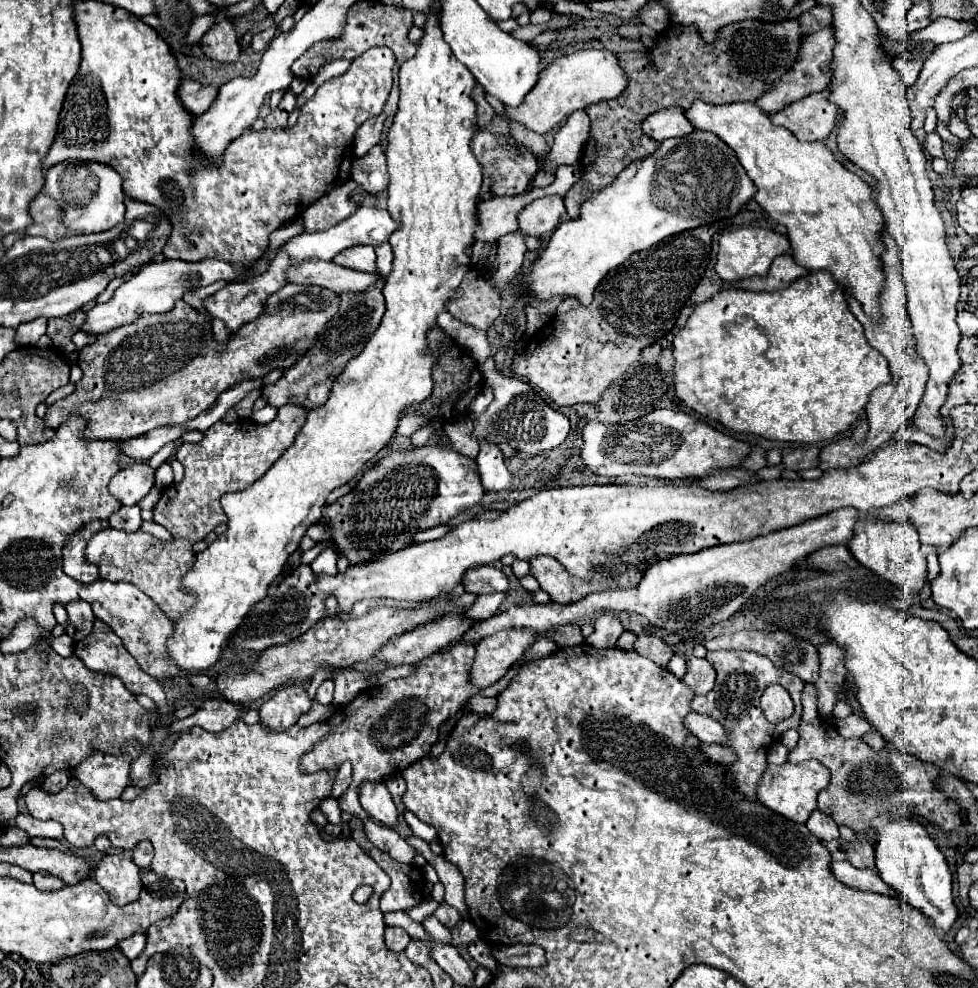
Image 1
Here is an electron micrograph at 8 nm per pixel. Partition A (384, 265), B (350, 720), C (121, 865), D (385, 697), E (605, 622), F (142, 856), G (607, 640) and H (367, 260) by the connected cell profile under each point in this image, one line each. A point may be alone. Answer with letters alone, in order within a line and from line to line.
A
B D
C
E G
F
H

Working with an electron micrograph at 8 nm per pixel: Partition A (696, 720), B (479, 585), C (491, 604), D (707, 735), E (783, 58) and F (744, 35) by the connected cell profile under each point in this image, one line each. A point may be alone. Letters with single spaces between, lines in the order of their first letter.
A D
B
C
E F

